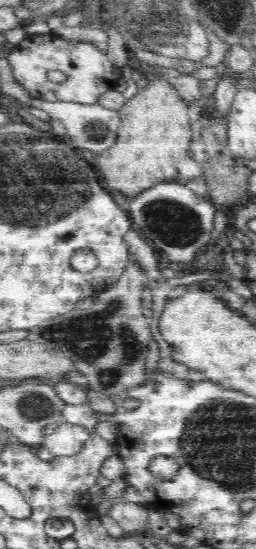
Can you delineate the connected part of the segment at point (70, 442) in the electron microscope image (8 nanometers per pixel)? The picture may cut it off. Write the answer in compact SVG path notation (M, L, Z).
M57 423L52 427L51 434L43 440L42 447L46 447L55 457L70 456L83 449L90 435L82 425Z

